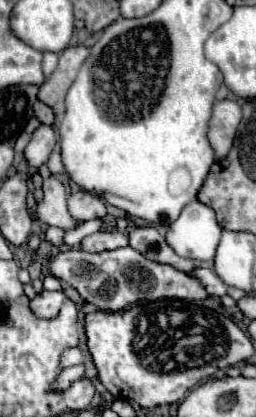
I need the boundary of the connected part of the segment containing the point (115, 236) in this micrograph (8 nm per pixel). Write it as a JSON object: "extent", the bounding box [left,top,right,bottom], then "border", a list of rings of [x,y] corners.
{"extent":[81,230,129,252],"border":[[[101,230],[101,232],[87,236],[81,242],[81,248],[87,252],[103,252],[103,250],[115,250],[115,248],[121,248],[127,244],[129,244],[127,234],[123,234],[119,230]]]}

